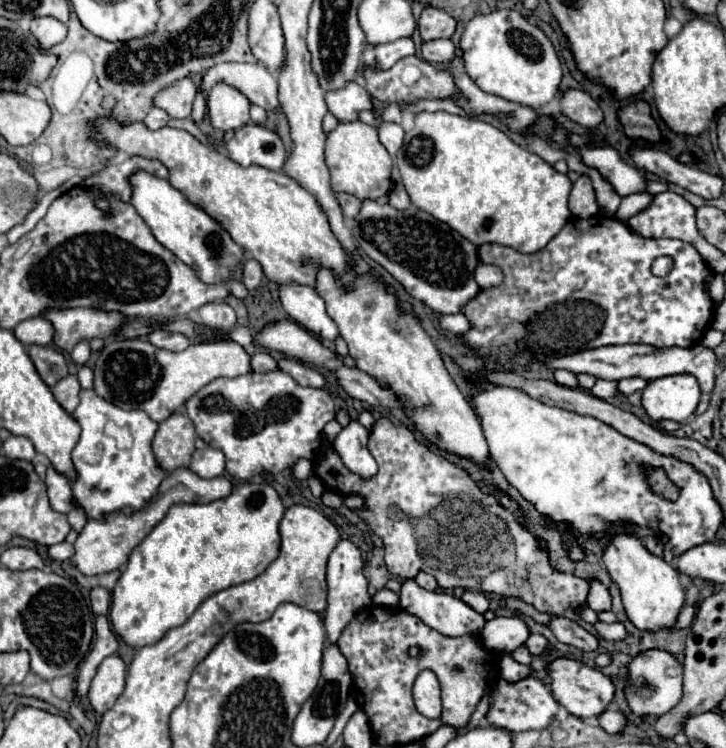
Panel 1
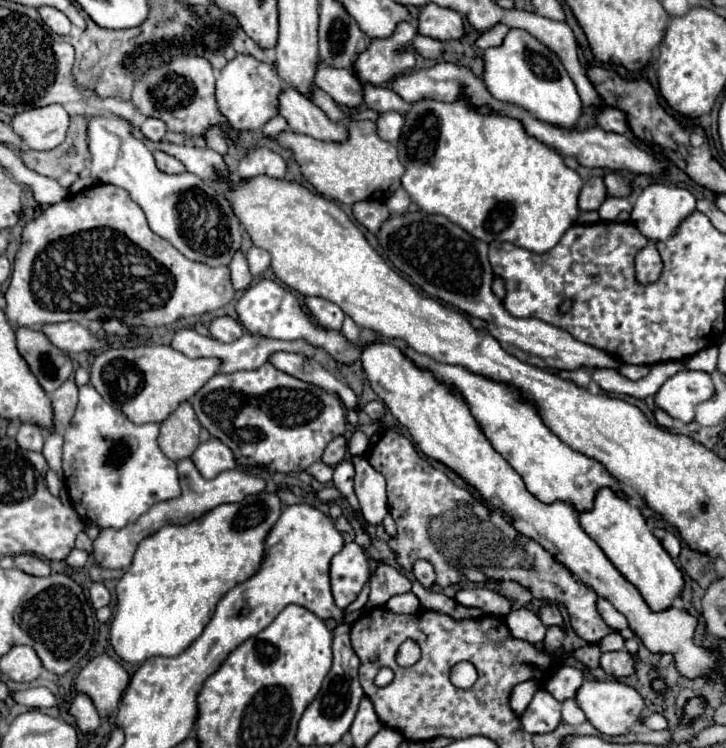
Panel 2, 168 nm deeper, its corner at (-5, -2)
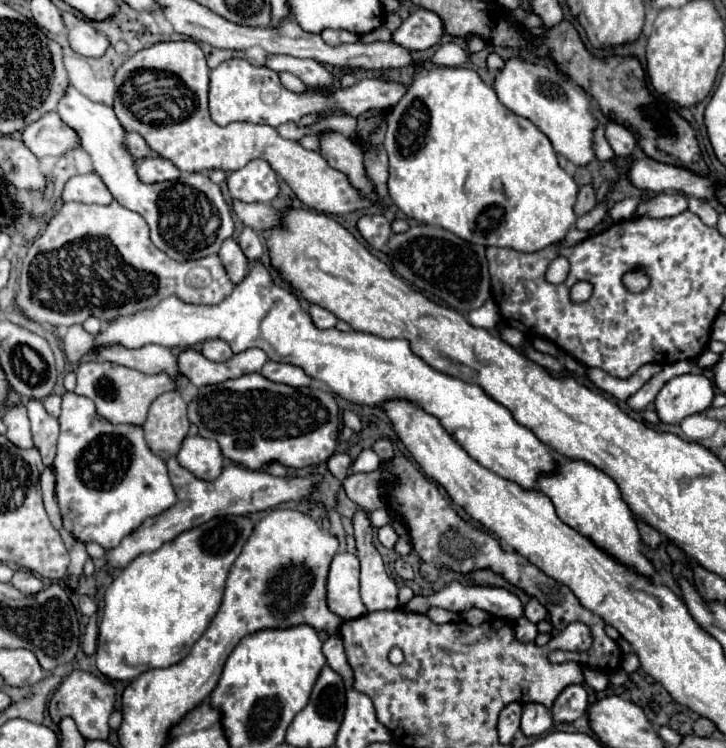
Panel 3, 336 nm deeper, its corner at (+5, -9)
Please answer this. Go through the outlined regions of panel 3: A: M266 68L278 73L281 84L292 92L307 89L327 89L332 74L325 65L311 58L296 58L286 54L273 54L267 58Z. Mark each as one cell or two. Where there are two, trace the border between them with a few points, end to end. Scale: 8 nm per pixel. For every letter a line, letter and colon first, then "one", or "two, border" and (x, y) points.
A: two, border (278, 73), (288, 71), (308, 88)

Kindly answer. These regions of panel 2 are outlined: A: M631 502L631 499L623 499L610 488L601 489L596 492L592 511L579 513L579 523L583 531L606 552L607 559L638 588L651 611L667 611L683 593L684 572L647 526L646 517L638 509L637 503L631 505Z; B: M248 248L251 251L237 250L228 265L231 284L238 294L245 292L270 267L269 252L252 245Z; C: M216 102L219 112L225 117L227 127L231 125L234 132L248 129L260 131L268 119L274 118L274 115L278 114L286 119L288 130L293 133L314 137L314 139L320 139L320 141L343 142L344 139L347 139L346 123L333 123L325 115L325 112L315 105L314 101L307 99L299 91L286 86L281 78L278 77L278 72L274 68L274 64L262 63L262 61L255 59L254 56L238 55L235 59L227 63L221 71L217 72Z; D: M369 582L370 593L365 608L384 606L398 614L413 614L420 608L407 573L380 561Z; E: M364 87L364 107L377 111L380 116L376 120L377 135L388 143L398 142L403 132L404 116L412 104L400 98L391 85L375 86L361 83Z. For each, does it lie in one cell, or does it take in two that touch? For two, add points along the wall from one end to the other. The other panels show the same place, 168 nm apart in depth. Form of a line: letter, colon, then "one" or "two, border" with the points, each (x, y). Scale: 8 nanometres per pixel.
A: one
B: two, border (245, 251), (248, 269), (255, 280)
C: two, border (285, 85), (277, 95), (278, 113)
D: two, border (411, 592), (395, 594), (384, 606)
E: two, border (380, 114), (383, 111), (394, 110), (403, 116)

